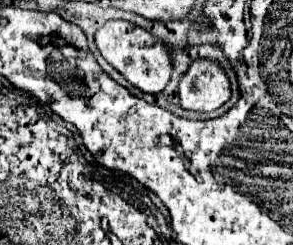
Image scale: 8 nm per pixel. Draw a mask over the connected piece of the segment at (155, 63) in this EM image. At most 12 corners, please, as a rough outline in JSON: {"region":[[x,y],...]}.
{"region":[[108,21],[94,43],[134,87],[158,95],[172,47],[128,21]]}

